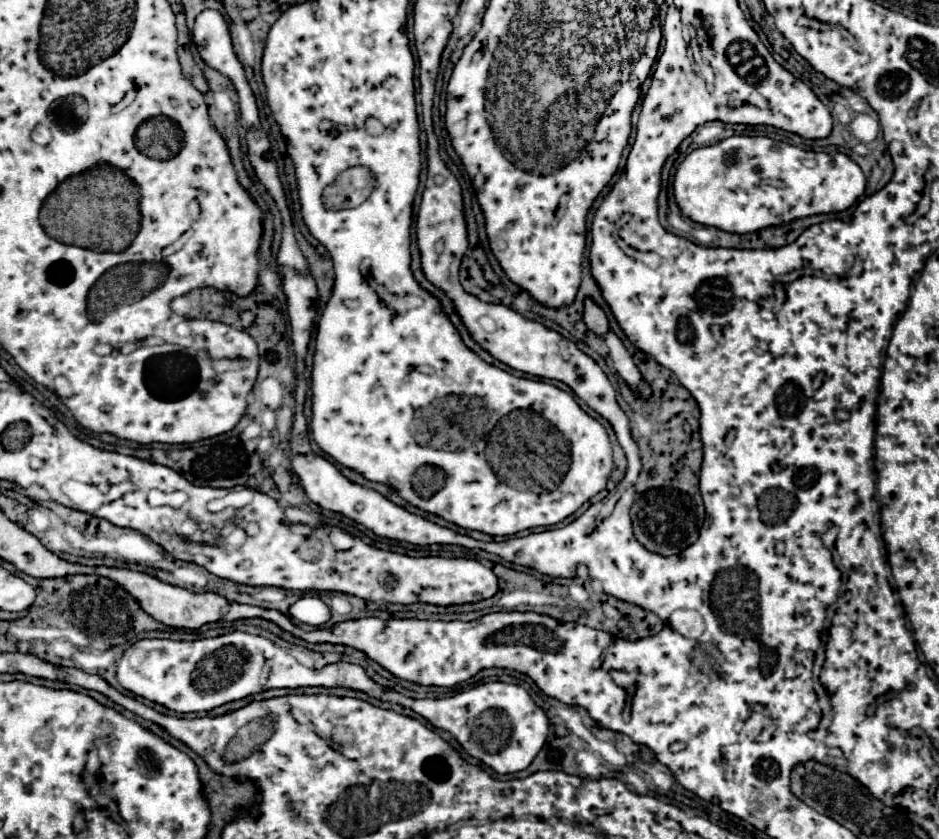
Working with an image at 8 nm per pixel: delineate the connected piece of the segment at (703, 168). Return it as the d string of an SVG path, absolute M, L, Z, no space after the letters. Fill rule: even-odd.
M739 135L731 136L719 144L713 144L713 146L705 146L705 148L697 148L693 150L679 166L677 174L675 174L675 198L677 198L677 204L679 208L693 220L693 222L699 222L699 224L705 224L705 226L715 226L719 230L725 230L725 232L737 232L737 234L747 234L747 232L757 232L757 230L763 230L763 228L769 228L769 226L777 226L779 220L797 220L797 218L805 218L805 216L813 216L813 214L827 214L827 212L843 212L847 210L849 206L853 206L857 202L857 198L865 192L865 174L861 172L861 168L847 156L847 154L825 154L825 152L813 152L813 150L801 150L797 146L787 144L787 142L773 140L767 136L749 136ZM787 186L793 186L793 190L789 190L785 196L781 196L781 188L787 188Z

